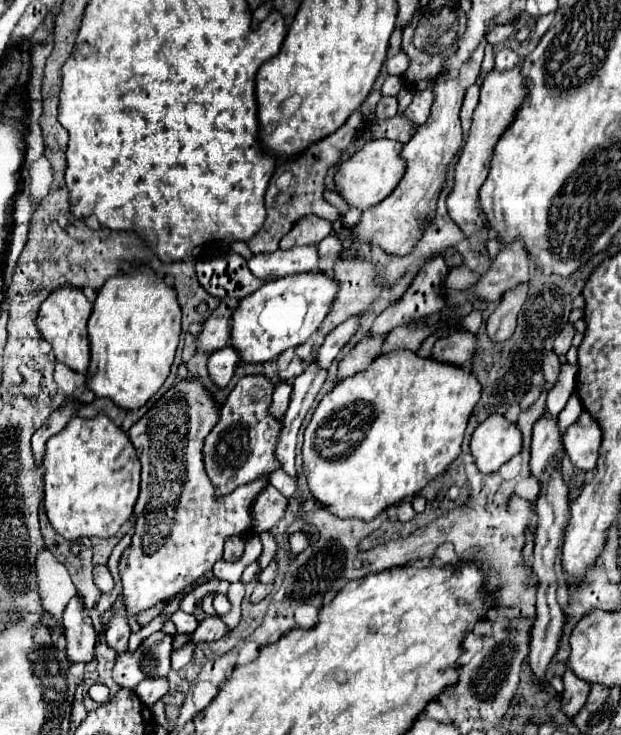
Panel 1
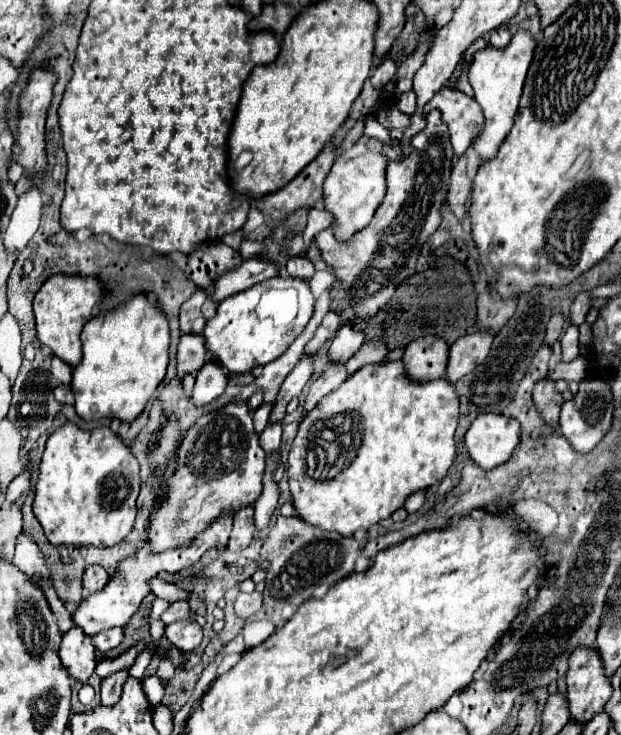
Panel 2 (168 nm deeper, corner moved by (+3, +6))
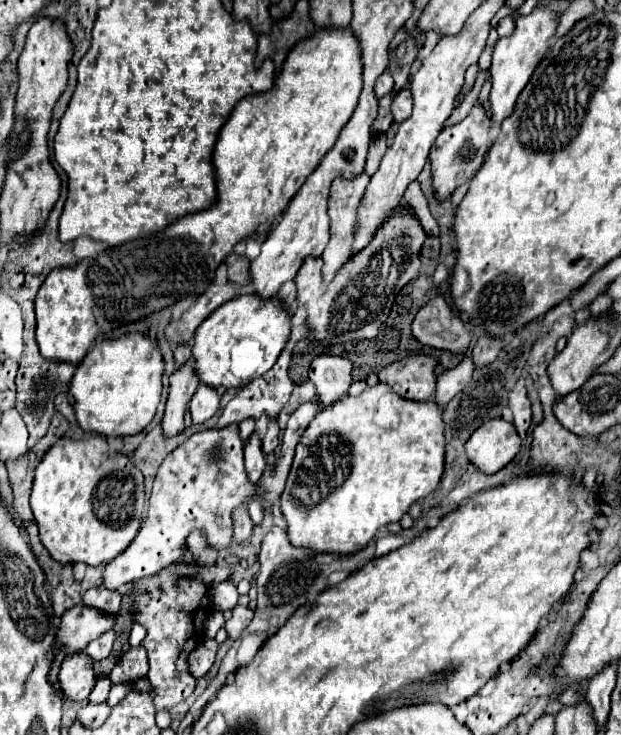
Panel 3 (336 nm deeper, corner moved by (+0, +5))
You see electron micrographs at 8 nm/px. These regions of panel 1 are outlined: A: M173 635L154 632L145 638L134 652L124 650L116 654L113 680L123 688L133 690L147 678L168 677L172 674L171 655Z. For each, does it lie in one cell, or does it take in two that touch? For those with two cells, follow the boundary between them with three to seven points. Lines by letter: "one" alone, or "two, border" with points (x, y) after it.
A: one

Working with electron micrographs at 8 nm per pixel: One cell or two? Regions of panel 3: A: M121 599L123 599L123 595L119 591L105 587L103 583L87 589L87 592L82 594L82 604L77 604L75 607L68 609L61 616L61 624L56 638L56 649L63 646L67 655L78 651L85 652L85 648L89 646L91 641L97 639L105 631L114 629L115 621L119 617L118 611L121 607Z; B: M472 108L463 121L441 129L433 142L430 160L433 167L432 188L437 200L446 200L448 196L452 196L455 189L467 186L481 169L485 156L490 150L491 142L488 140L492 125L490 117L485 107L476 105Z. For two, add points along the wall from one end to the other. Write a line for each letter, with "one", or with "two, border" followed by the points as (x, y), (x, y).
A: two, border (82, 604), (84, 603), (100, 610), (117, 614)
B: one

